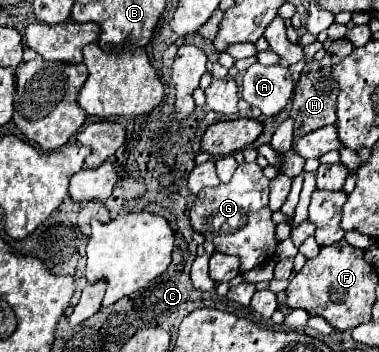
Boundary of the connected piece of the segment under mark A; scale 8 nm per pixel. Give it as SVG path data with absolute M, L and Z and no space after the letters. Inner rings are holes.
M252 64L242 78L242 98L264 116L276 116L284 110L294 92L294 80L288 68Z

